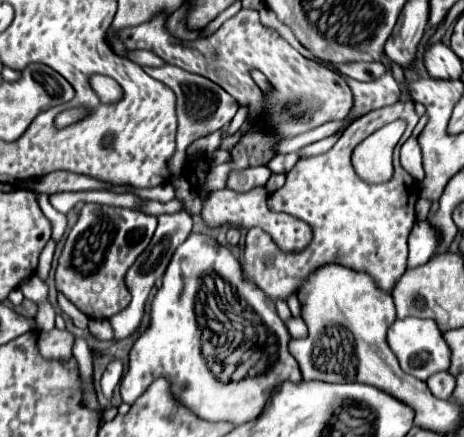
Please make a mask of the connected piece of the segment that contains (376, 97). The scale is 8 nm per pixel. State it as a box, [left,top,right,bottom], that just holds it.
[317,55,401,117]

